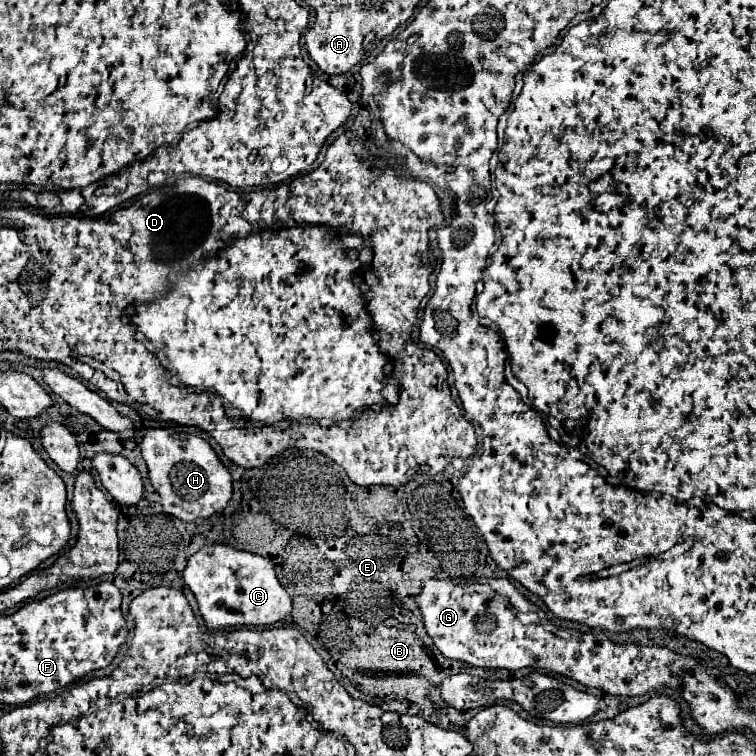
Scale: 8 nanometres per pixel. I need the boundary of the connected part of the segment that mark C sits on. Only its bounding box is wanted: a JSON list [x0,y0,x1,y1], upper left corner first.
[184,543,292,629]

